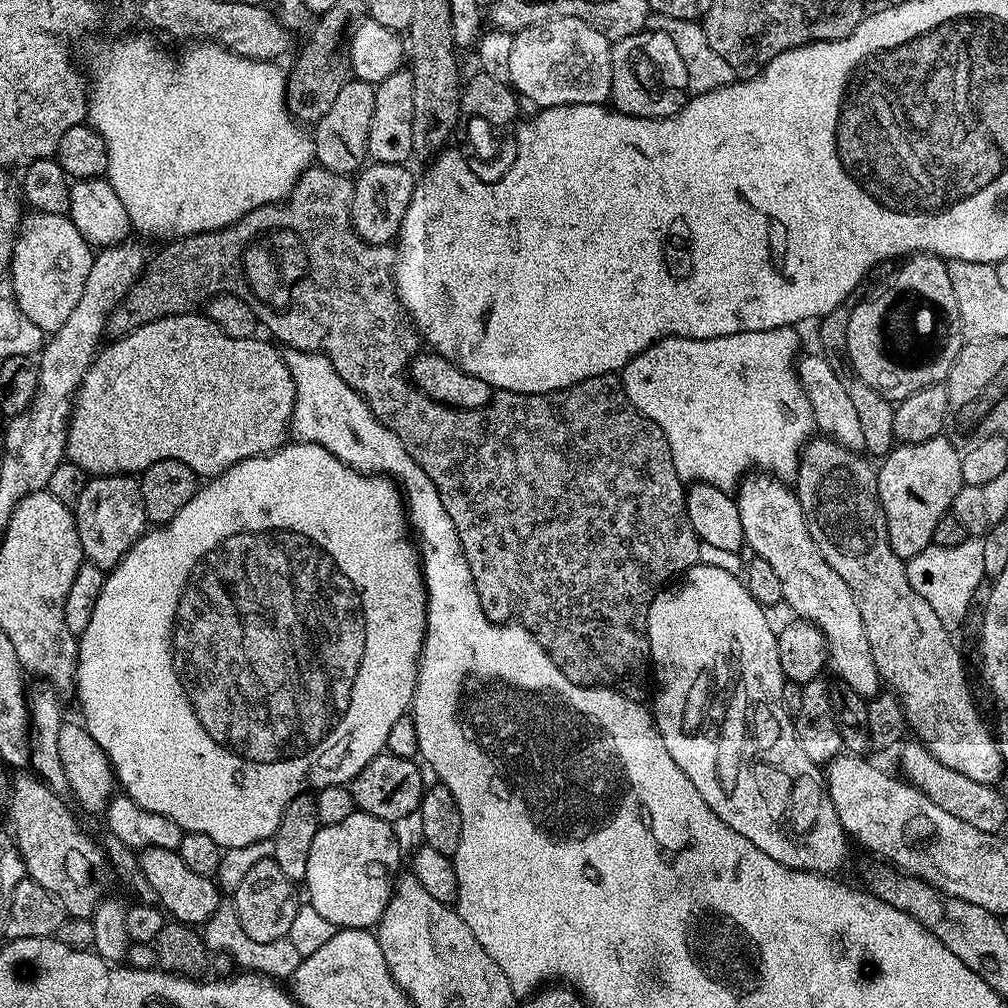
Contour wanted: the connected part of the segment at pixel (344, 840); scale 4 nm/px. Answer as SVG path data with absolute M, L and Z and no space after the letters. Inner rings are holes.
M354 810L350 818L342 822L325 824L314 834L314 843L310 845L310 859L306 862L306 874L302 884L303 887L308 887L307 903L312 904L318 910L318 914L332 922L338 930L371 929L380 923L388 899L392 897L394 891L394 877L401 871L400 844L396 841L392 828L393 825L389 821Z

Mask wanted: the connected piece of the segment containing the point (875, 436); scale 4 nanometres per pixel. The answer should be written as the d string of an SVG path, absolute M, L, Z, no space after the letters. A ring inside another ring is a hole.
M842 303L834 310L830 310L830 314L822 317L818 324L818 327L820 327L821 348L819 348L819 351L827 360L828 365L834 370L834 374L846 386L846 394L850 397L850 403L854 405L854 411L857 412L859 422L862 425L864 452L869 457L883 458L892 451L897 443L894 434L894 414L896 409L893 401L887 400L882 394L878 394L878 390L866 386L866 382L862 382L862 378L857 376L855 370L852 369L852 363L848 360L848 347L846 346L846 326L850 322L851 313L852 308L847 303Z

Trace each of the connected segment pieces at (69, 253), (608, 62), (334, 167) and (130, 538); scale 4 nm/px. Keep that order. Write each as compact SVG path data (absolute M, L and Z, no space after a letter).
M32 212L23 217L12 255L10 283L22 314L26 314L26 318L30 318L30 322L34 322L34 326L41 328L45 334L58 331L62 322L70 318L74 306L78 306L78 298L82 298L82 286L86 286L86 274L90 274L93 255L88 241L82 238L78 226L74 226L67 215Z
M554 17L512 36L508 80L525 101L528 99L540 108L567 104L607 105L612 95L612 44L598 30L579 18Z
M350 78L326 114L314 126L315 163L339 176L351 177L365 167L369 159L370 122L374 118L375 87Z
M128 474L91 477L74 505L74 515L85 561L105 570L119 564L121 558L140 541L149 523L139 483Z

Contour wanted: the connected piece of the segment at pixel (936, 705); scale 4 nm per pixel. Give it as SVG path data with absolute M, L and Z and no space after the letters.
M809 439L800 453L800 469L794 477L794 491L800 500L810 538L814 538L822 558L834 566L835 572L842 574L842 582L850 586L850 594L854 594L854 602L858 602L858 614L862 614L862 626L866 626L866 640L870 642L870 654L874 658L877 674L900 697L909 729L921 736L917 737L938 758L938 762L950 766L950 770L958 770L958 774L966 774L966 778L974 778L974 782L999 785L1006 757L1000 752L993 729L991 732L984 725L972 701L968 690L968 672L952 641L953 633L942 626L942 618L934 614L934 606L930 606L930 602L926 602L926 598L910 586L905 561L900 560L890 546L886 514L878 498L877 469L871 468L861 453L843 448L837 440L816 439Z

